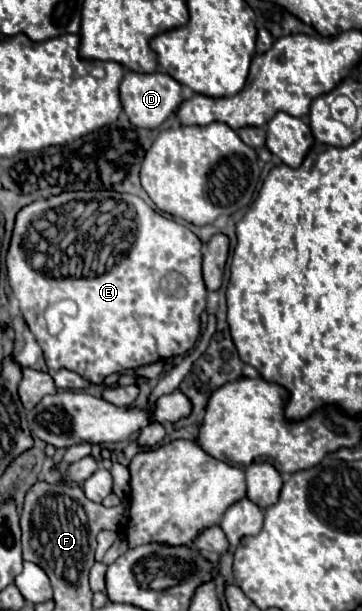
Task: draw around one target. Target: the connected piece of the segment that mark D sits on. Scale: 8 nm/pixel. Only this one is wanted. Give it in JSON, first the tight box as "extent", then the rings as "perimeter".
{"extent":[120,71,180,129],"perimeter":[[[126,71],[124,79],[120,83],[120,99],[124,113],[128,115],[130,123],[134,127],[144,127],[144,129],[156,129],[160,127],[170,113],[174,113],[180,105],[180,83],[172,79],[166,73],[134,73]]]}

